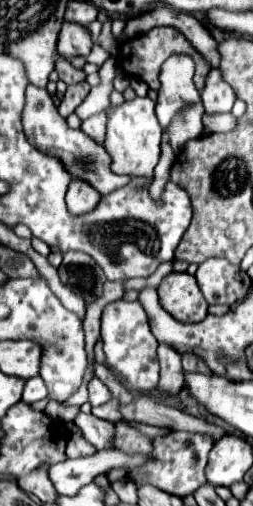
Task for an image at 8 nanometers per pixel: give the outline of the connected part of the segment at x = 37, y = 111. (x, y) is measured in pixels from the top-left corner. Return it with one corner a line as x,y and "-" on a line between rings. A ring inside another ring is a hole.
27,84
25,108
23,108
23,128
25,128
25,136
29,138
29,142
37,150
61,158
61,162
65,164
67,172
73,178
87,180
95,190
99,190
99,194
109,194
111,190
117,190
117,188
123,188
125,184
129,184
131,178
117,176
115,172
111,172
111,168
109,168
111,158
103,146
93,142
85,132
71,130
67,126
65,118
59,116
57,108
53,104
53,98
49,96
49,92
45,88
37,88
33,84

